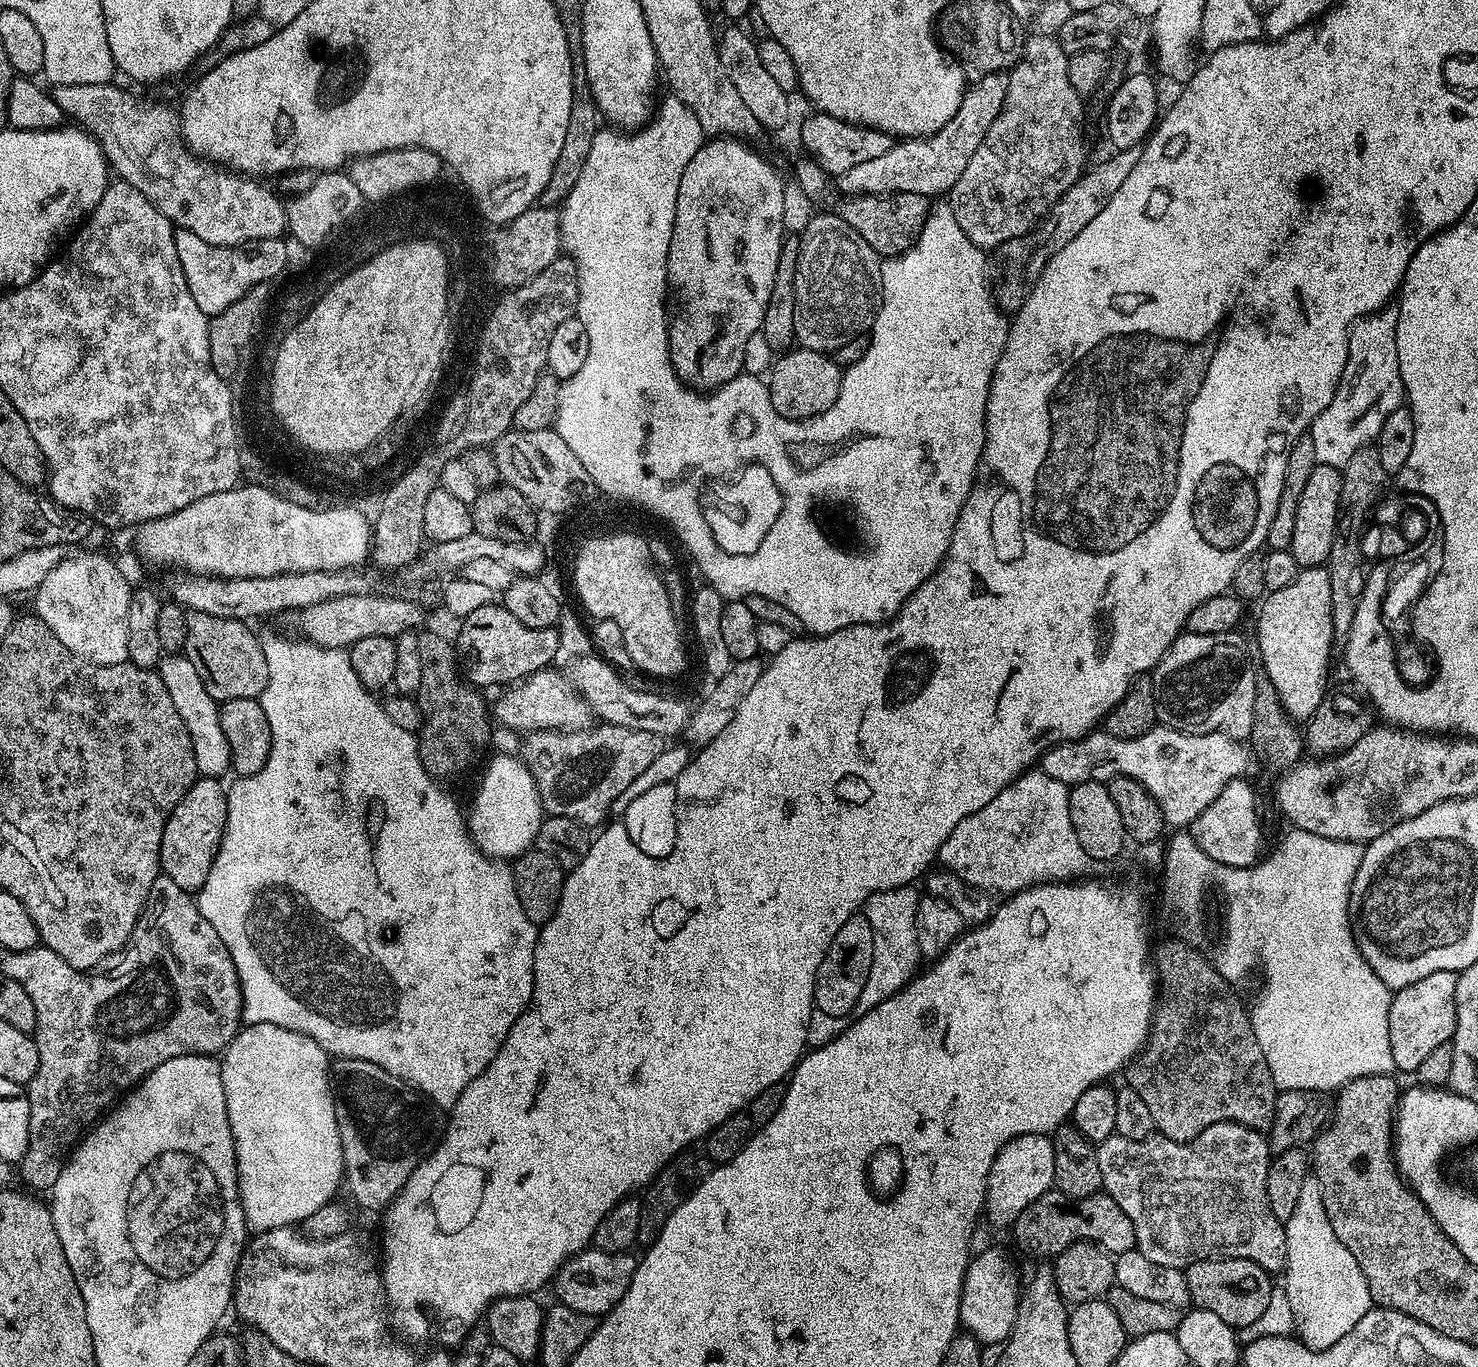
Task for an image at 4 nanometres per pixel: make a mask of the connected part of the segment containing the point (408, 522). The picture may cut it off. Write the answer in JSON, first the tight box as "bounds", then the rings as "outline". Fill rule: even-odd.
{"bounds":[371,439,465,568],"outline":[[[454,439],[444,445],[438,446],[432,454],[428,454],[421,463],[411,473],[397,480],[391,481],[387,485],[388,493],[384,496],[384,501],[378,504],[378,511],[374,517],[374,543],[371,545],[371,559],[376,559],[376,564],[380,568],[404,568],[420,552],[420,547],[426,544],[424,534],[424,519],[426,518],[426,498],[440,483],[442,466],[446,466],[448,460],[459,460],[465,455],[463,450],[454,452]]]}

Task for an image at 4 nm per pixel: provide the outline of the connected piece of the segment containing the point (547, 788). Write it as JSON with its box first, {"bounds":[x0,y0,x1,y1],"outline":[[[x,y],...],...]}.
{"bounds":[522,722,662,826],"outline":[[[603,722],[583,732],[532,730],[524,738],[522,759],[534,778],[545,813],[565,816],[585,826],[603,825],[618,794],[622,794],[622,790],[626,790],[626,786],[630,786],[662,751],[659,736]]]}

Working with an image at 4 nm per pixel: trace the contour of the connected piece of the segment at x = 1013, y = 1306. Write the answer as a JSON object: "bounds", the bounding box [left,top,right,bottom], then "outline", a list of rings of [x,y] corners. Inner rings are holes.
{"bounds":[960,1248,1019,1344],"outline":[[[993,1248],[973,1255],[963,1280],[963,1296],[960,1299],[961,1325],[984,1344],[1007,1341],[1019,1312],[1018,1276],[1013,1264],[999,1250]]]}

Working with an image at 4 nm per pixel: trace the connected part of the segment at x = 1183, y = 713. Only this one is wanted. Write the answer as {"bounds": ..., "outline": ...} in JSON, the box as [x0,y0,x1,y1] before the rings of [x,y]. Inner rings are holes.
{"bounds":[1150,631,1258,741],"outline":[[[1189,631],[1176,637],[1176,641],[1150,673],[1154,686],[1156,719],[1163,727],[1190,734],[1225,732],[1238,741],[1250,736],[1254,722],[1255,680],[1258,672],[1256,668],[1252,669],[1247,650],[1236,644],[1236,638],[1227,632],[1217,636],[1203,636]]]}

